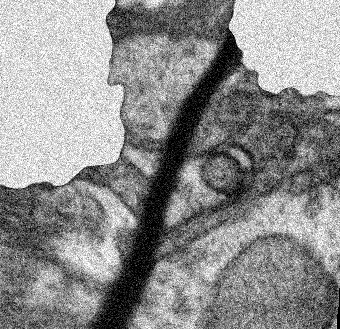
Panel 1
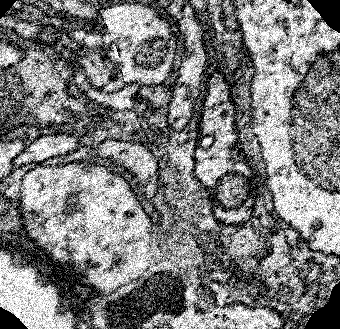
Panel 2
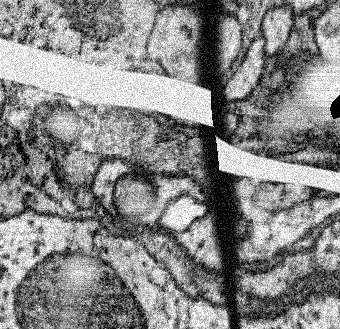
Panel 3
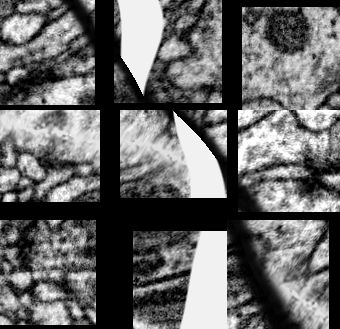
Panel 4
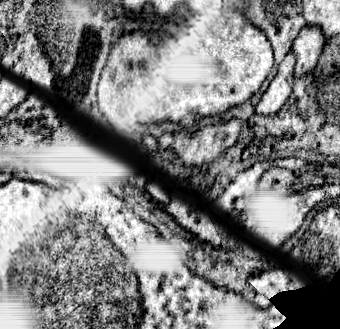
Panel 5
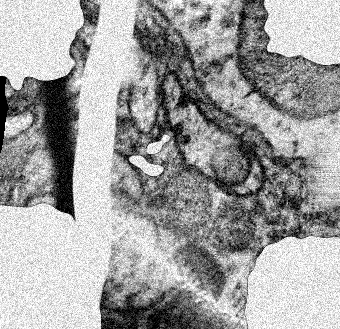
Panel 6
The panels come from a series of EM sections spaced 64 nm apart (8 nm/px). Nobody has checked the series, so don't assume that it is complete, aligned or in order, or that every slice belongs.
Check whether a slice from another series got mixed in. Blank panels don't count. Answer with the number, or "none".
4

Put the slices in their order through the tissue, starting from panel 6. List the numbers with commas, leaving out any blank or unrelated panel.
6, 1, 2, 5, 3

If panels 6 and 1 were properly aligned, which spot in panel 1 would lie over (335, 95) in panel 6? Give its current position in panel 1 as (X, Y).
(300, 267)

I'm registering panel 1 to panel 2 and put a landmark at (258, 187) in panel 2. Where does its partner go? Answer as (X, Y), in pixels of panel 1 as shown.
(239, 193)

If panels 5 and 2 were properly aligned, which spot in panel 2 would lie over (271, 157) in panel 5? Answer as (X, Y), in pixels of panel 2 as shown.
(88, 104)

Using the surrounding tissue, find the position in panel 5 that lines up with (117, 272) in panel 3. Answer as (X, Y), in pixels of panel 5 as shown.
(108, 235)

